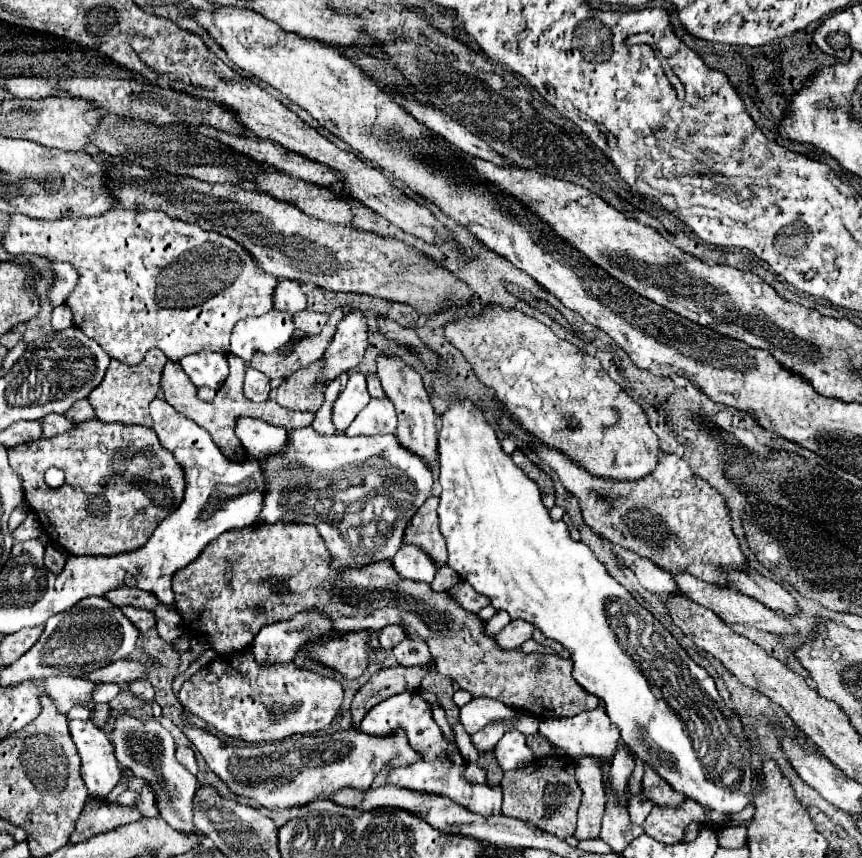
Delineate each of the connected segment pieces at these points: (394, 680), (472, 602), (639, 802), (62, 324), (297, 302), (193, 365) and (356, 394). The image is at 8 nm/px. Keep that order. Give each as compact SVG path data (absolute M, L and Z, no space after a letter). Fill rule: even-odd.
M395 666L395 668L381 668L375 672L365 686L359 688L351 702L351 724L357 728L365 714L379 702L387 700L393 694L401 692L417 692L421 686L423 676L427 674L429 668L405 668L405 666Z
M461 580L461 582L455 584L453 588L449 588L447 594L449 594L451 598L455 598L465 610L475 612L475 614L477 614L481 608L485 608L485 606L489 604L489 600L487 600L485 596L477 594L477 592L471 588L471 584L467 584L465 580Z
M643 790L639 792L639 794L635 794L635 796L631 796L629 798L629 802L627 802L627 810L629 810L629 816L631 816L631 820L637 824L637 826L641 826L643 822L645 822L645 818L649 816L649 812L651 812L651 804L649 804L649 800L643 796Z
M61 304L53 310L53 318L51 318L51 326L55 330L65 330L71 328L71 308L67 308L67 304Z
M279 280L273 302L275 310L287 310L291 314L301 312L307 306L307 294L303 292L303 284L295 280Z
M197 352L191 356L183 356L179 364L183 366L185 374L191 378L191 382L197 388L209 386L209 388L219 390L223 386L223 380L229 374L227 356L217 354L217 352Z
M351 372L347 386L341 390L332 409L332 420L339 432L344 432L355 416L367 406L369 392L365 384L365 376L359 372ZM343 416L343 420L339 420Z

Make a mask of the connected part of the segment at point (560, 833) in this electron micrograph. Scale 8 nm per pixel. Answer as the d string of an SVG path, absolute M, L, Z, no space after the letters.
M543 758L535 760L527 768L505 772L503 780L503 814L531 822L541 830L567 840L575 832L577 808L581 802L581 788L575 780L575 762L569 758Z

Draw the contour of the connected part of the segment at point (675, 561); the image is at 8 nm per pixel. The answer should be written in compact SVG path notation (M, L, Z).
M501 418L499 424L537 450L541 460L559 474L563 486L579 498L583 520L597 536L649 558L661 570L671 574L689 572L695 578L723 588L733 588L731 572L749 572L749 562L733 534L731 514L725 500L707 480L697 476L683 458L661 454L651 476L645 476L639 482L613 482L579 468L565 454L541 444L535 436L517 428L509 418Z

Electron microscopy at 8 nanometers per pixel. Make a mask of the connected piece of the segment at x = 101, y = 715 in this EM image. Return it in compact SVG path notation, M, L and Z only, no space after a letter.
M108 703L96 705L96 707L91 710L91 716L89 716L89 720L91 720L97 728L103 728L103 726L105 726L111 719L112 709Z

